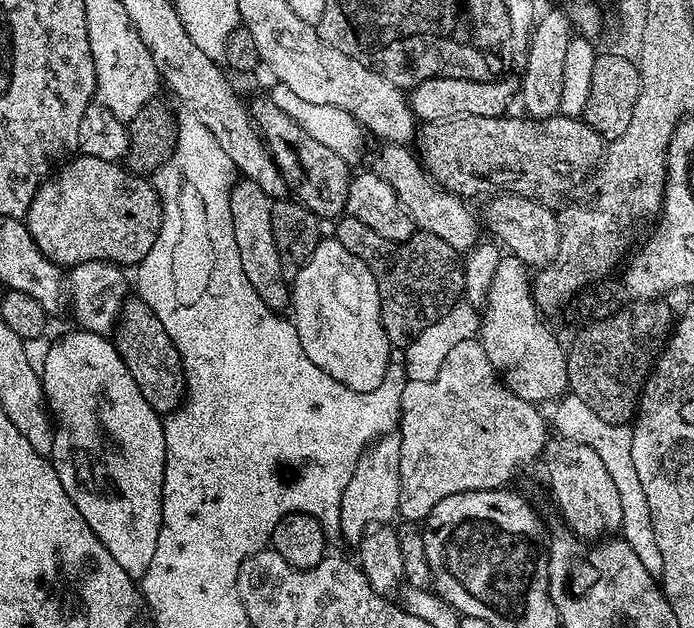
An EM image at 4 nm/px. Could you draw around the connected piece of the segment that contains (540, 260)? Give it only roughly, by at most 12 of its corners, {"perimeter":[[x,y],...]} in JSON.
{"perimeter":[[496,194],[483,223],[524,264],[541,269],[560,245],[547,203]]}

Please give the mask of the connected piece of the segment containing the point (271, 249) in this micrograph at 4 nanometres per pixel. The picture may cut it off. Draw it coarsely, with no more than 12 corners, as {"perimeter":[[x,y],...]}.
{"perimeter":[[240,178],[230,218],[250,286],[273,312],[291,305],[270,226],[273,197]]}

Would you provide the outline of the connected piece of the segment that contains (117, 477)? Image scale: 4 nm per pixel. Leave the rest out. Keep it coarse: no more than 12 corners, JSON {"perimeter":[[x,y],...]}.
{"perimeter":[[75,331],[42,373],[50,459],[114,562],[162,526],[164,421],[115,343]]}

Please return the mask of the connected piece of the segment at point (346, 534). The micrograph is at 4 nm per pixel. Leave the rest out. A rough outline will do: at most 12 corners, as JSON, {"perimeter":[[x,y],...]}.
{"perimeter":[[400,437],[364,449],[342,494],[340,536],[397,519]]}

